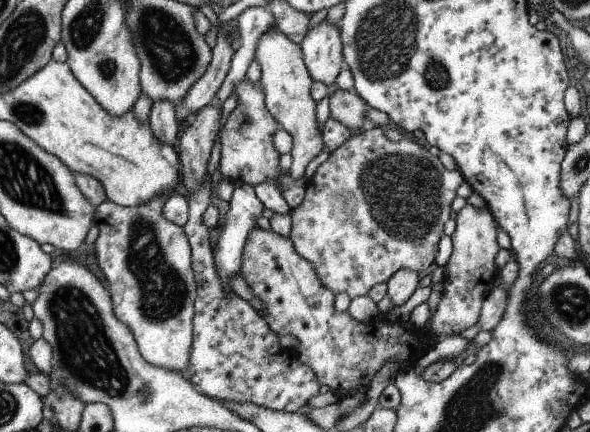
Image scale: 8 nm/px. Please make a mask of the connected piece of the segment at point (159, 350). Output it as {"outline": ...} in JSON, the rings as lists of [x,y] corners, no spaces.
{"outline":[[[171,193],[155,197],[146,205],[128,207],[113,201],[105,201],[97,208],[95,224],[99,235],[94,242],[95,256],[105,280],[110,286],[114,313],[133,332],[142,357],[156,367],[178,371],[187,377],[191,355],[194,352],[194,309],[198,298],[198,283],[194,277],[193,248],[183,226],[164,217],[163,207],[173,196]]]}

